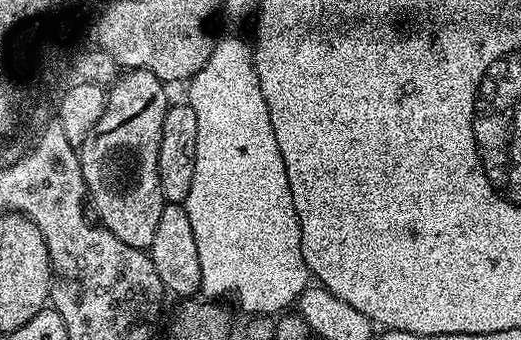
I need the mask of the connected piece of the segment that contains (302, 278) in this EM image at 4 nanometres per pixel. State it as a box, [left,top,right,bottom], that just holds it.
[183,36,310,316]

